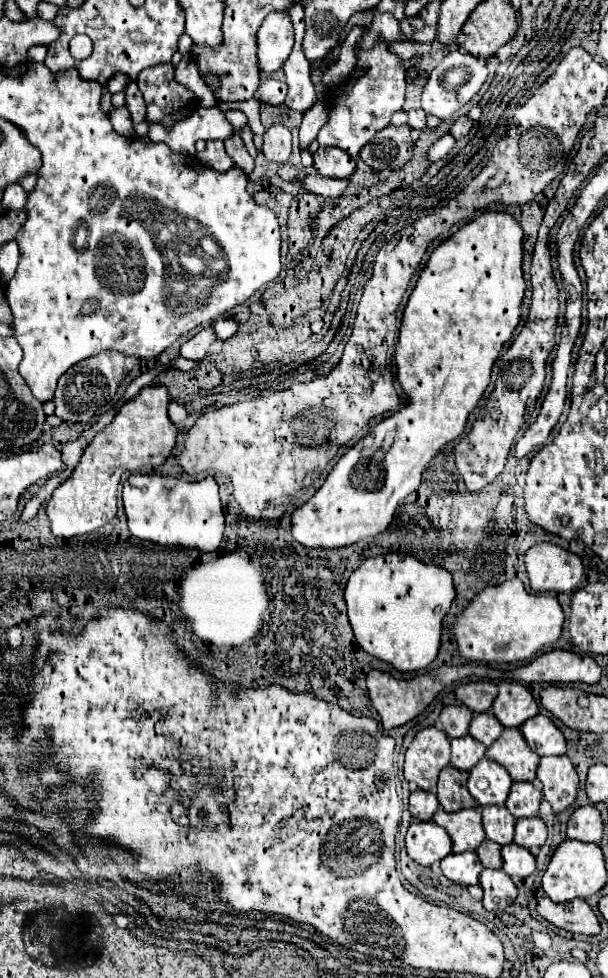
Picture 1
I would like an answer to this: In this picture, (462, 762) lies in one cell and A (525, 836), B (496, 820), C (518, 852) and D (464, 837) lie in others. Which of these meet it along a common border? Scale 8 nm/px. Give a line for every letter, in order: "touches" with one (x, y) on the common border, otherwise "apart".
A: apart
B: apart
C: apart
D: apart

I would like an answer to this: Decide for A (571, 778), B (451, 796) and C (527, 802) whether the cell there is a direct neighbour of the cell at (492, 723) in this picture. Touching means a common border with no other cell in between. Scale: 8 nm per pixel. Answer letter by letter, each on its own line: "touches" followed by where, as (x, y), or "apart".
A: apart
B: apart
C: apart

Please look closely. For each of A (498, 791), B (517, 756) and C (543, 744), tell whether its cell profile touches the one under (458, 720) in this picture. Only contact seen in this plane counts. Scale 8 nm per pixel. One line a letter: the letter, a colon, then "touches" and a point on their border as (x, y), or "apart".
A: apart
B: apart
C: apart

